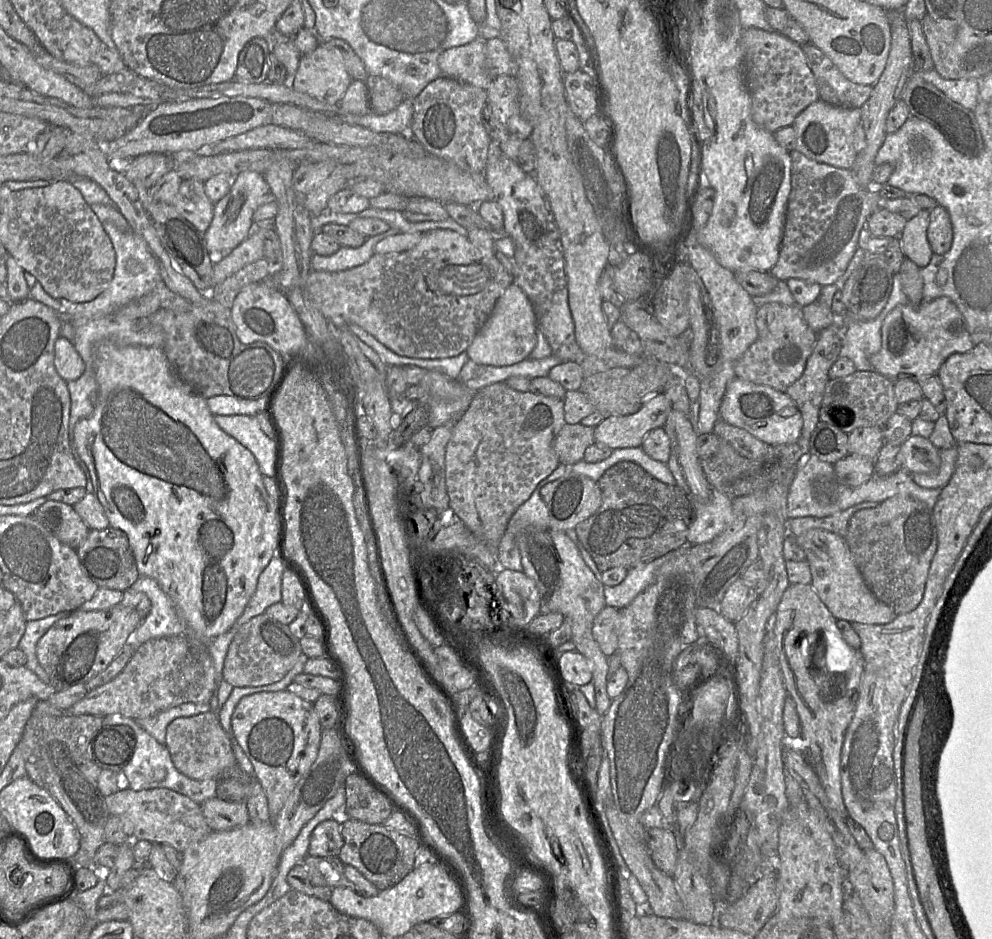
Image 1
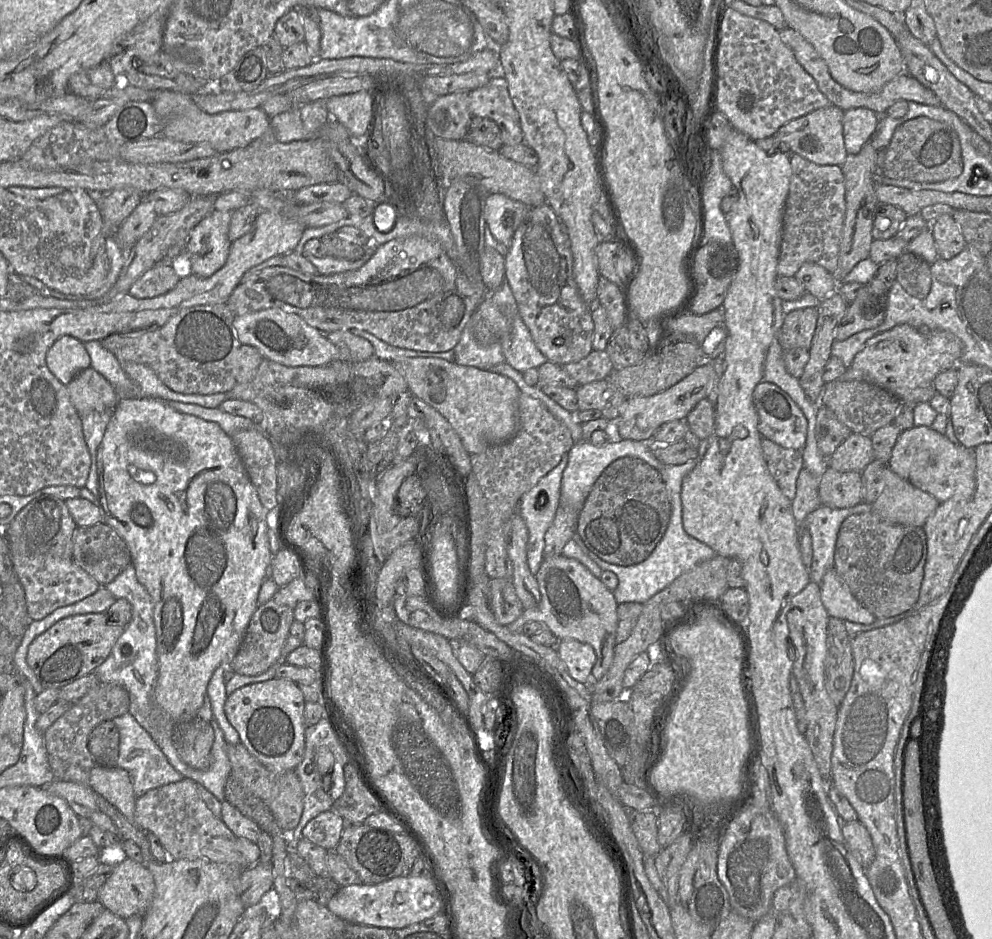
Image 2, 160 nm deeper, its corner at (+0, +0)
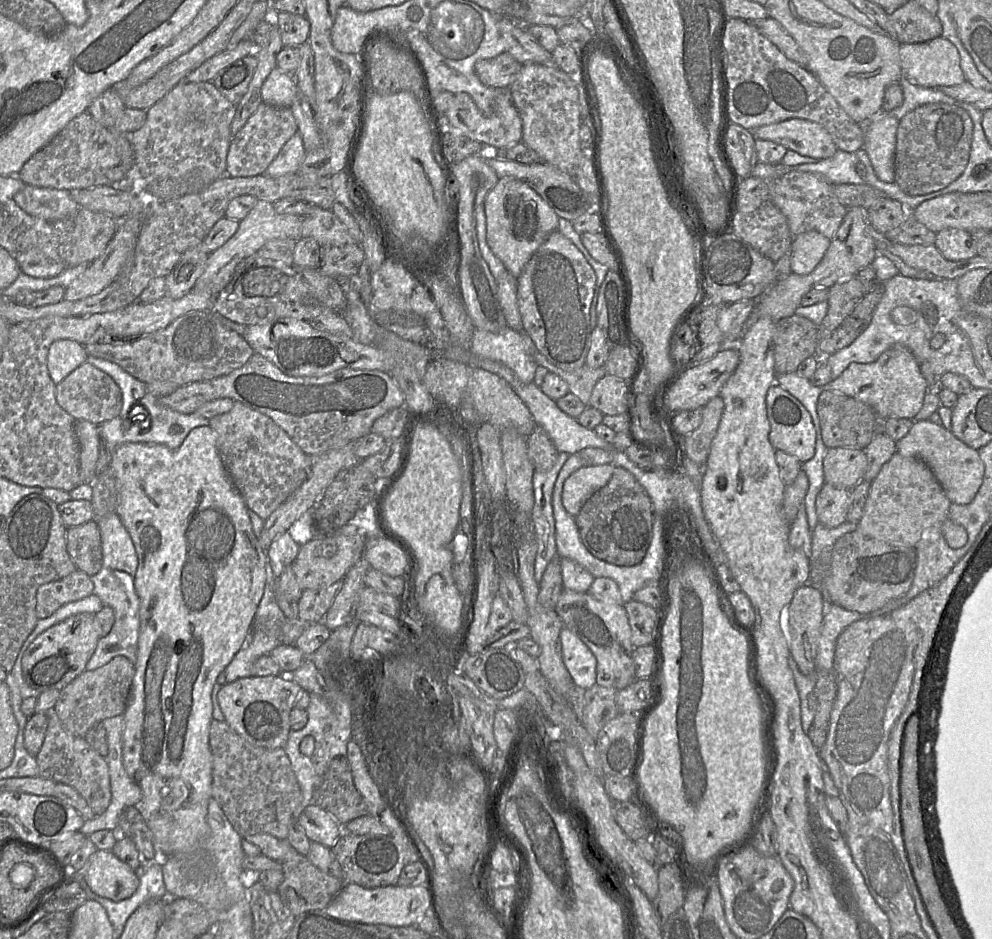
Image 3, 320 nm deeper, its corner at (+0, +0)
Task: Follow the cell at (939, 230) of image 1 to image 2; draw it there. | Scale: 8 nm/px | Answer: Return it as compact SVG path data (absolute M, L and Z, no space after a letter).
M943 214L929 224L938 258L949 260L964 250L967 243L951 215Z

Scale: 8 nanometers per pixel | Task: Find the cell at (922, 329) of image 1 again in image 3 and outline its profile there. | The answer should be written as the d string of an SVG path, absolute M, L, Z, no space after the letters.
M895 346L869 364L851 363L835 380L822 387L823 390L842 393L869 406L879 419L905 418L914 420L921 409L927 393L927 381L912 352L903 346Z

